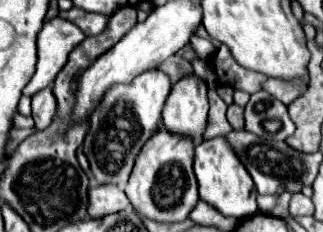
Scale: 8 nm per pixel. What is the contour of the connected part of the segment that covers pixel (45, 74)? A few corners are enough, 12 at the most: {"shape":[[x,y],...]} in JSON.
{"shape":[[68,19],[46,21],[26,95],[46,89],[84,31]]}

